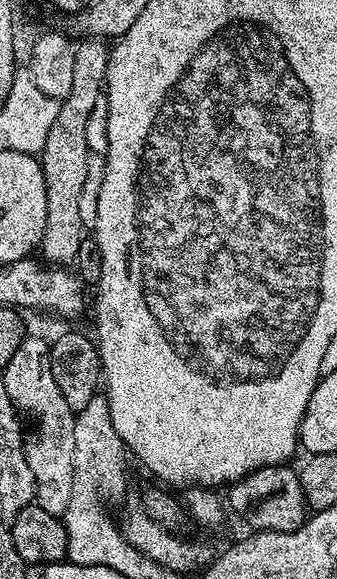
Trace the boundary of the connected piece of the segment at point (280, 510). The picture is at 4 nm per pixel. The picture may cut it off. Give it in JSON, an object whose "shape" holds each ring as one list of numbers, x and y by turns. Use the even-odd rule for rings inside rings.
{"shape":[[286,464,254,469,244,479,231,485,227,492,229,509,231,506,253,531,291,532,308,518,306,495,303,493,298,472]]}

